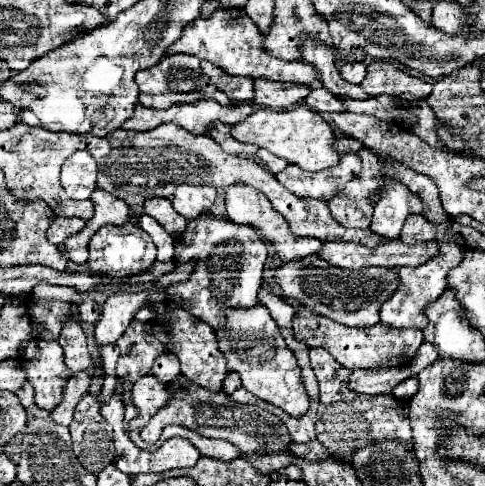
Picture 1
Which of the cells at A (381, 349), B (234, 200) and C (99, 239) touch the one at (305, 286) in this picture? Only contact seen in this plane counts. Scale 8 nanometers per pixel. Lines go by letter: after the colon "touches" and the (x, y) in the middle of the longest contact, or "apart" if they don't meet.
A: touches (337, 320)
B: touches (299, 259)
C: apart

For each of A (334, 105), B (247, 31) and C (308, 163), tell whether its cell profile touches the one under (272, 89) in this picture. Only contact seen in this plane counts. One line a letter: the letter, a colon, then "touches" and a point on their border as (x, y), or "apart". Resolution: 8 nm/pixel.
A: touches (307, 94)
B: touches (283, 81)
C: touches (279, 108)

